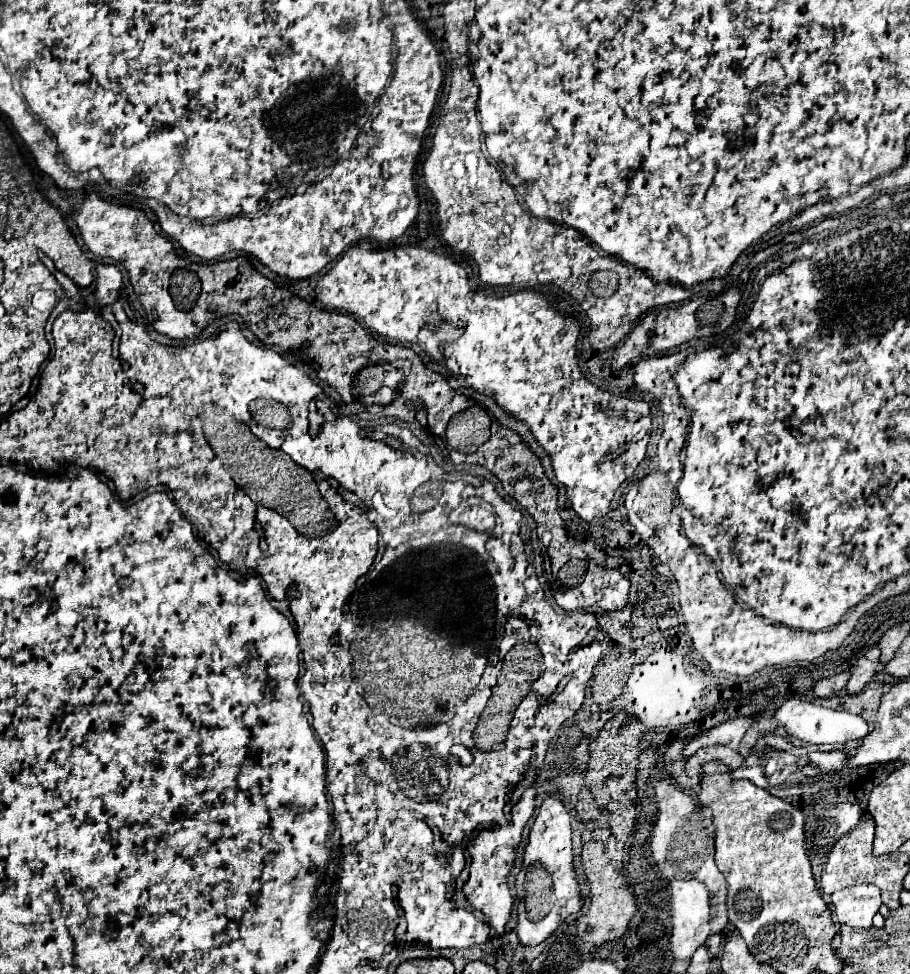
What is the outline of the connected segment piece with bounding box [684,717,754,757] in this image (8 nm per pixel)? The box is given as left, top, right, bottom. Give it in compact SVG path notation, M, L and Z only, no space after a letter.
M736 717L736 719L730 719L730 721L724 721L722 725L694 737L690 741L690 745L686 747L684 755L690 757L694 755L698 749L702 747L710 747L710 745L726 745L726 747L732 747L734 751L738 749L744 733L748 731L748 727L754 723L754 717Z

